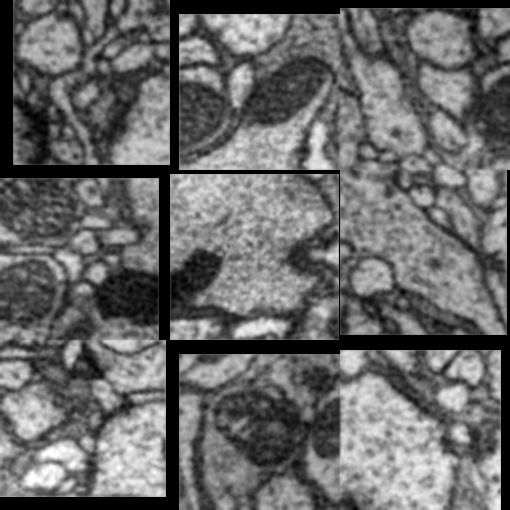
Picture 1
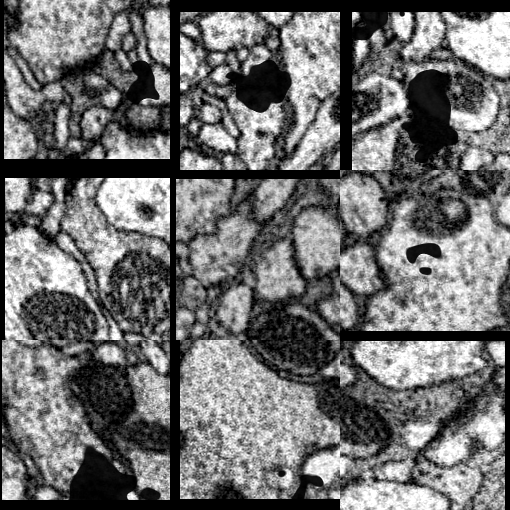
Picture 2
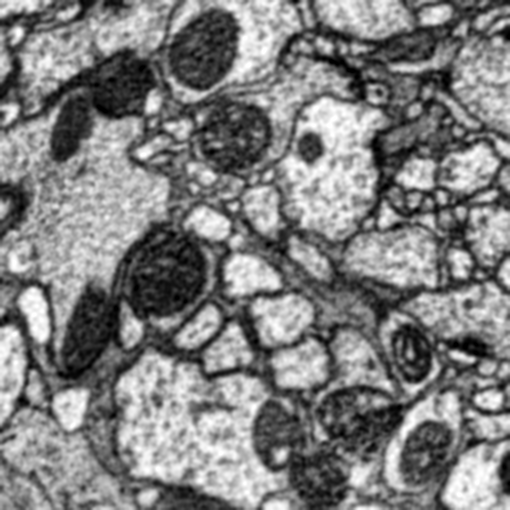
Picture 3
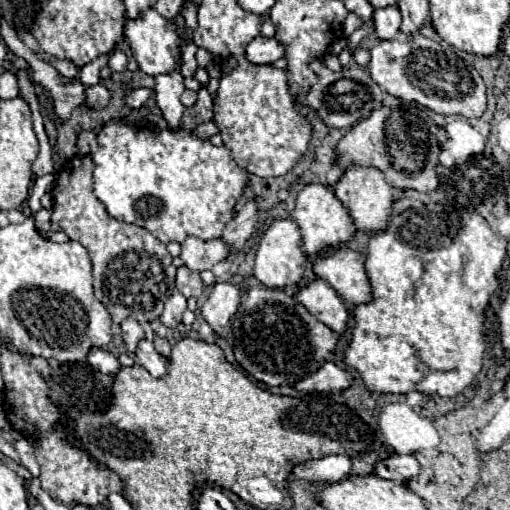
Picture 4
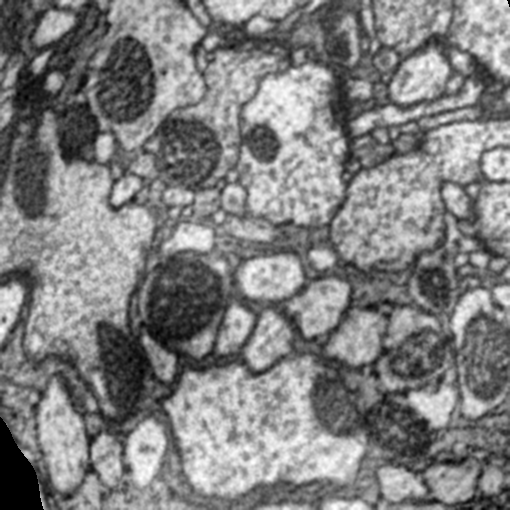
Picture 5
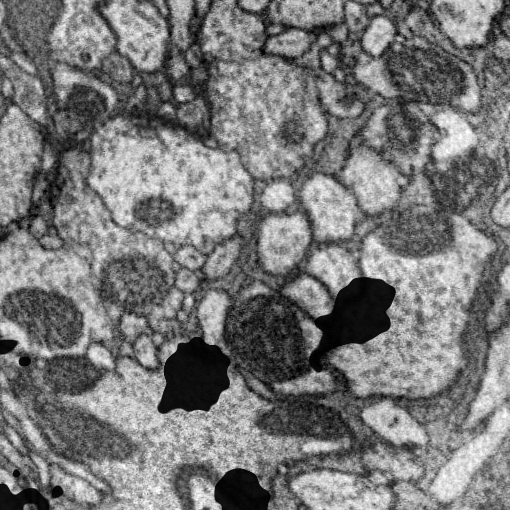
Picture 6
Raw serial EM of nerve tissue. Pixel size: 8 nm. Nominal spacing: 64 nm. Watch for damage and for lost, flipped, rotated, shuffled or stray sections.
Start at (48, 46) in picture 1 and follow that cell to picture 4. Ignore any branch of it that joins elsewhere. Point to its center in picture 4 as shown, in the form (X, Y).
(155, 42)

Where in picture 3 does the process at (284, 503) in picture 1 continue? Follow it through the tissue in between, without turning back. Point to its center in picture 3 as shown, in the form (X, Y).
(307, 366)

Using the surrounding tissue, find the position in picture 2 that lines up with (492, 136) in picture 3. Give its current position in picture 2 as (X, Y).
(130, 11)

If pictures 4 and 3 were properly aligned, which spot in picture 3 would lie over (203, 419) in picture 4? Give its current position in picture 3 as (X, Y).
(93, 196)

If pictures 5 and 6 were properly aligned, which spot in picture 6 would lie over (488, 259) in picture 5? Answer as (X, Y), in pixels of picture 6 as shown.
(340, 38)

